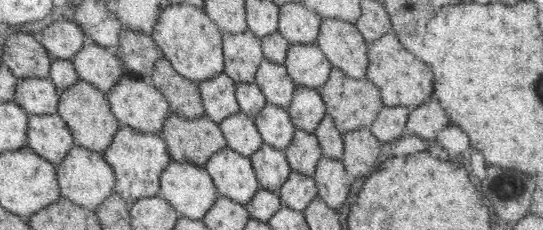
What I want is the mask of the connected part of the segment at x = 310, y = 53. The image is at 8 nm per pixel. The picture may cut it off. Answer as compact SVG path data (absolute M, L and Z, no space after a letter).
M289 44L284 66L296 85L319 89L334 67L318 44Z

